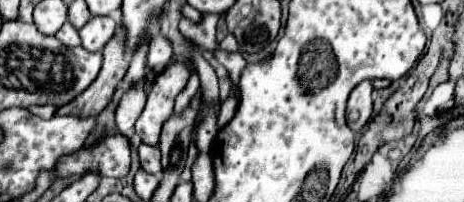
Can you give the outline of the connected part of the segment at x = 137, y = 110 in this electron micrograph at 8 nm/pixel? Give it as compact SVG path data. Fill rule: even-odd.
M145 78L133 86L129 86L119 102L119 108L115 112L115 120L117 120L117 128L119 130L133 130L139 114L143 112L145 106Z

